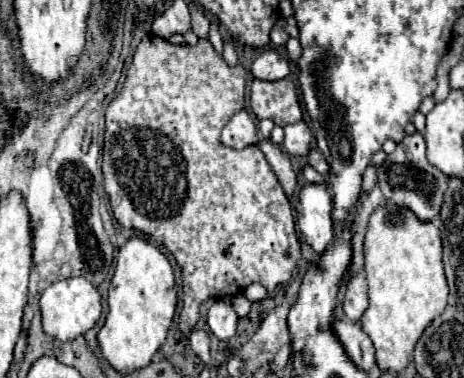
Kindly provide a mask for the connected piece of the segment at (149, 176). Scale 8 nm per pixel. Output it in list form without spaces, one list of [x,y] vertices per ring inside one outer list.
[[[146,34],[134,52],[134,60],[126,72],[126,82],[124,82],[122,92],[112,100],[112,104],[106,110],[102,174],[104,174],[104,190],[108,194],[112,214],[120,226],[134,228],[134,230],[150,236],[158,244],[164,244],[166,250],[174,256],[176,264],[180,266],[180,272],[182,272],[182,312],[180,312],[178,330],[182,336],[190,336],[194,324],[200,320],[200,304],[206,298],[210,298],[210,296],[222,298],[222,296],[230,296],[230,294],[236,296],[236,294],[240,294],[240,290],[244,290],[246,286],[250,286],[254,282],[260,282],[268,292],[272,292],[280,284],[286,284],[290,280],[292,270],[300,258],[300,242],[298,242],[298,236],[294,230],[294,216],[292,216],[290,202],[288,202],[272,166],[268,164],[264,152],[257,145],[250,145],[242,150],[232,150],[232,148],[226,148],[220,144],[222,128],[230,122],[230,118],[236,112],[244,110],[244,86],[246,86],[244,66],[238,64],[238,66],[230,68],[224,62],[224,58],[214,52],[210,40],[198,40],[196,46],[188,46],[188,44],[176,46],[176,44],[170,44],[168,40],[164,40],[160,36]]]

